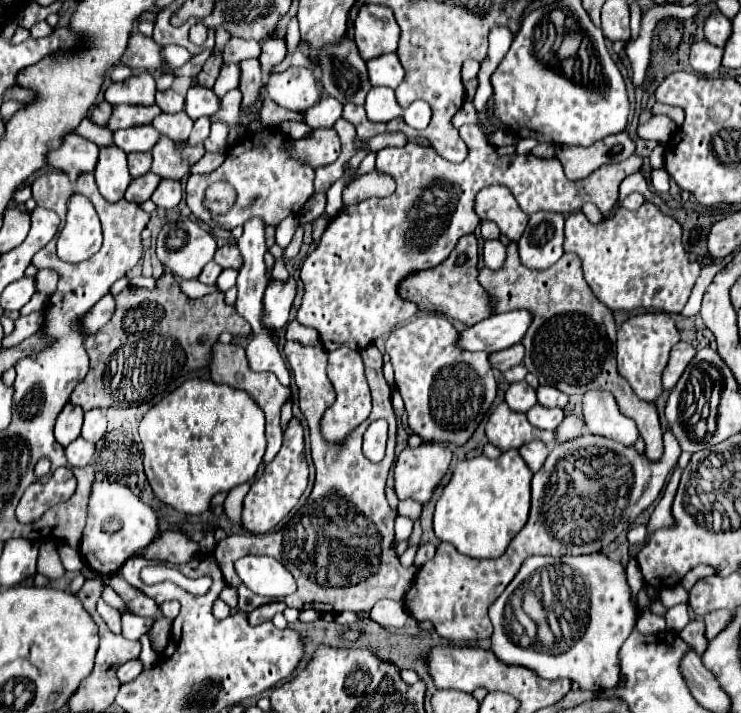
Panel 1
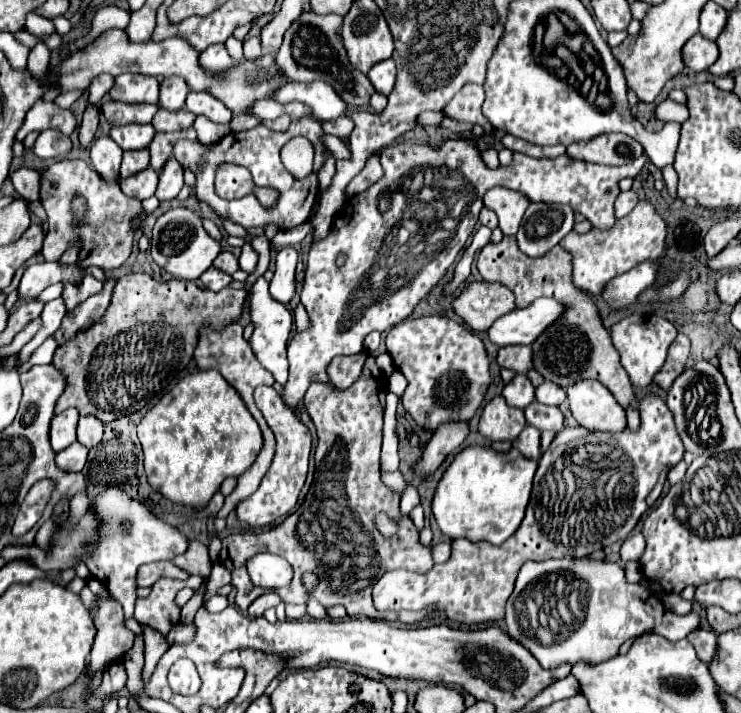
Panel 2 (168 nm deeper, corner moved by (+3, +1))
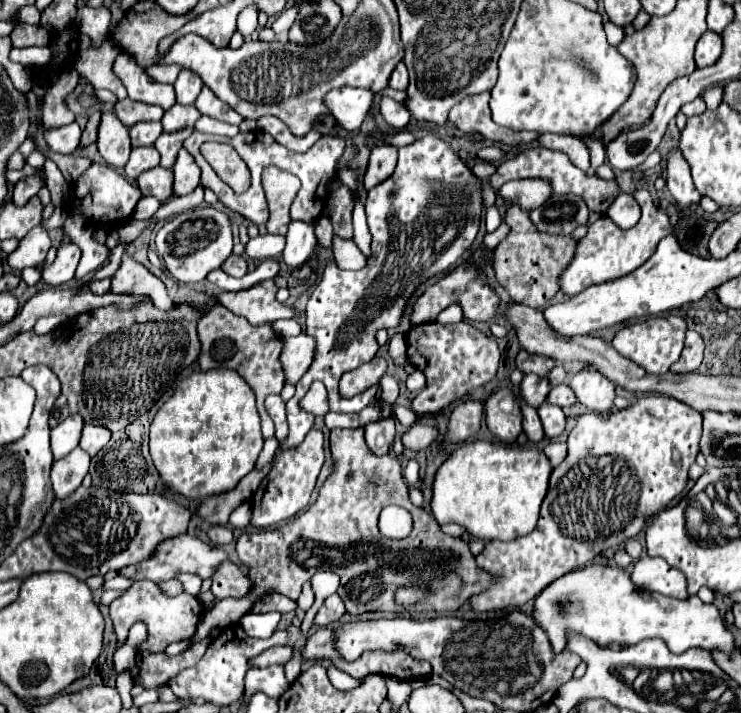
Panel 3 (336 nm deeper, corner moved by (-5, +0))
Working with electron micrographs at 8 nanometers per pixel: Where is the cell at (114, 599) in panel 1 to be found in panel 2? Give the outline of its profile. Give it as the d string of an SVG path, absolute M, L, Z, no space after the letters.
M143 626L145 628L145 666L143 666L143 682L147 684L147 680L151 678L151 672L155 670L159 658L163 656L163 652L169 648L167 638L161 636L157 630Z

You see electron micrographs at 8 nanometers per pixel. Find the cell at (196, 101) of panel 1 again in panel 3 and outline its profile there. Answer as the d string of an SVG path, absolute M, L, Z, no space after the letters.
M203 87L203 91L199 93L197 101L195 101L195 107L203 113L203 115L209 115L213 119L219 119L219 121L225 121L229 125L241 125L239 121L239 113L235 109L231 109L227 103L223 103L209 87Z

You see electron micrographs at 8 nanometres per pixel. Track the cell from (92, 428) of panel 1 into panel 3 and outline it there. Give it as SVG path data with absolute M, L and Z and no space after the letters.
M85 425L79 447L93 457L109 443L109 439L111 439L111 431L109 429L105 429L101 425Z

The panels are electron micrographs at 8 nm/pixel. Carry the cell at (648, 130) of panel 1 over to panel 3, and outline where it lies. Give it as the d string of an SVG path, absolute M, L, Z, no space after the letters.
M695 99L695 101L691 101L691 103L687 103L687 105L683 105L681 107L681 111L687 115L687 117L693 117L693 115L701 115L703 111L705 111L705 103L703 103L703 99Z

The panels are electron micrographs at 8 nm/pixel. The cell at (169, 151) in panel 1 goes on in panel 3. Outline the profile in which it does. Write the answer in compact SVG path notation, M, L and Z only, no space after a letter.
M187 127L187 129L183 129L183 131L163 133L163 135L159 137L159 141L155 141L155 147L157 147L157 151L161 153L161 167L165 167L165 169L173 167L173 163L175 163L175 159L177 159L177 153L179 153L179 149L181 149L181 145L183 145L183 141L185 141L191 133L193 133L193 129Z

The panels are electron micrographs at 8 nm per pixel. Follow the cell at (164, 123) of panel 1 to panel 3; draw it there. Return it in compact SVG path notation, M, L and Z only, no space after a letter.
M173 105L171 109L165 111L161 125L165 131L181 131L185 127L193 127L195 121L201 117L201 113L197 111L195 105Z

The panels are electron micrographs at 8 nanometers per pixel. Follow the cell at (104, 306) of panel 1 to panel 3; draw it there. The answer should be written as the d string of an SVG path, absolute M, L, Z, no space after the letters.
M123 255L121 267L111 277L111 293L115 295L149 295L159 309L171 309L173 301L161 279L151 275L141 263Z

